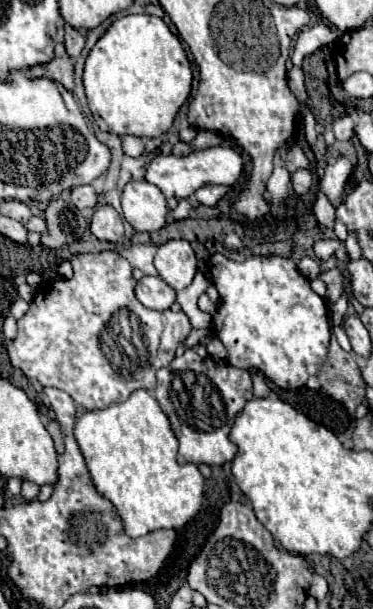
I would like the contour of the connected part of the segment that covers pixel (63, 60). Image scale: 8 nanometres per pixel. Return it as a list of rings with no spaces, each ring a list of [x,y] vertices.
[[[61,42],[55,46],[55,58],[51,62],[25,68],[23,74],[27,78],[41,78],[41,76],[45,76],[45,78],[51,78],[55,82],[61,82],[67,90],[73,88],[73,60],[67,56],[65,46]]]

